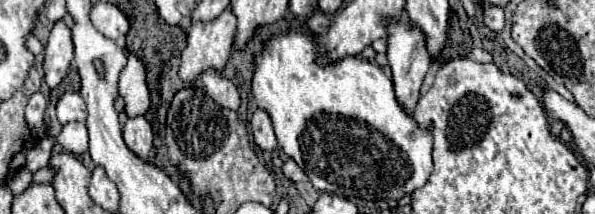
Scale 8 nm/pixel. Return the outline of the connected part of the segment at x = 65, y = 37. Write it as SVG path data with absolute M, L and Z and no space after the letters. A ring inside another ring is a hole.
M58 20L50 30L50 38L44 48L44 78L50 88L56 88L62 82L70 68L72 58L74 46L70 28L62 20Z

